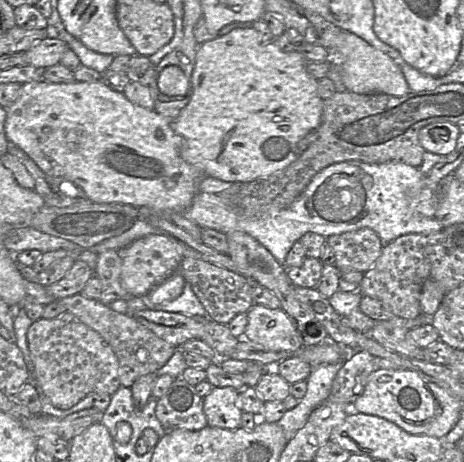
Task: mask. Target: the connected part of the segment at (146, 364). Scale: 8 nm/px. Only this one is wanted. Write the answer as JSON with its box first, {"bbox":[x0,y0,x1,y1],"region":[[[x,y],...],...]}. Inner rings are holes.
{"bbox":[24,279,176,387],"region":[[[24,279],[24,288],[28,296],[38,303],[46,306],[54,301],[66,308],[66,312],[72,313],[82,323],[92,328],[111,346],[119,362],[119,379],[123,387],[129,387],[147,374],[156,373],[173,356],[176,348],[165,340],[156,336],[151,330],[140,325],[132,316],[126,313],[118,313],[100,300],[88,299],[81,294],[56,299],[50,295],[46,288],[38,283],[31,283]]]}

